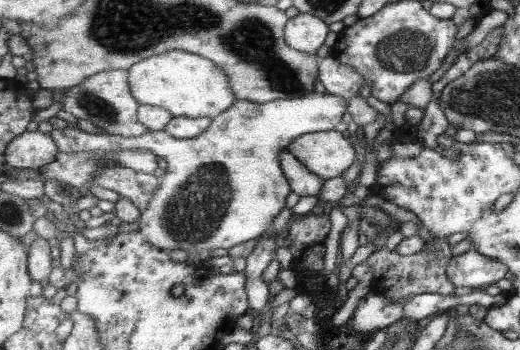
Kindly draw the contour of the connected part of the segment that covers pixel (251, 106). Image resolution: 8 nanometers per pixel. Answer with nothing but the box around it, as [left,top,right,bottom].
[50,92,348,259]

